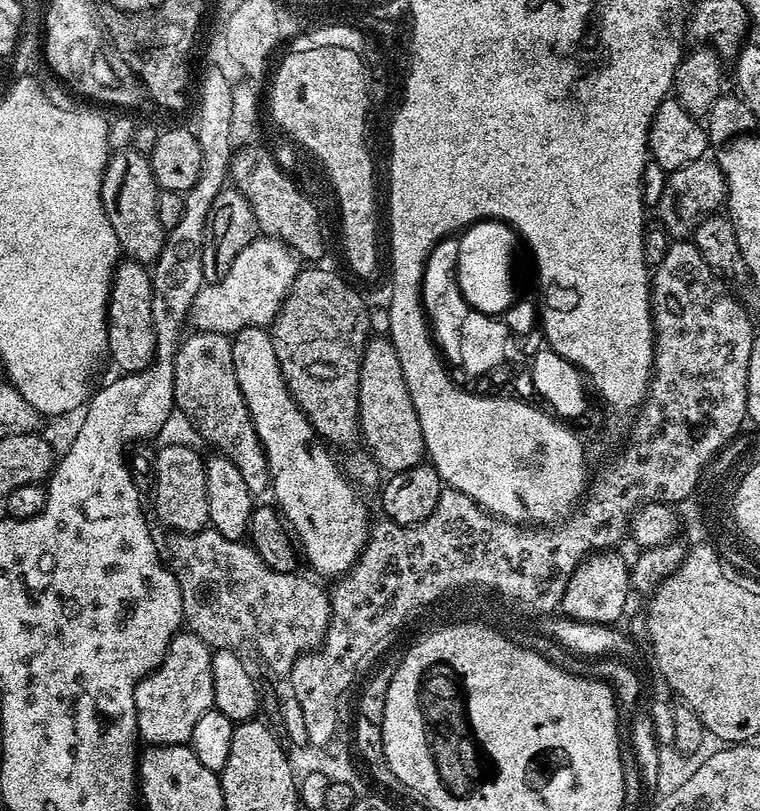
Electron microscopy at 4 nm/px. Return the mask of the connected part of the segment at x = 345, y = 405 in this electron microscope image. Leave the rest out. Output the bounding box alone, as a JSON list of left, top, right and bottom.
[270,266,372,448]

